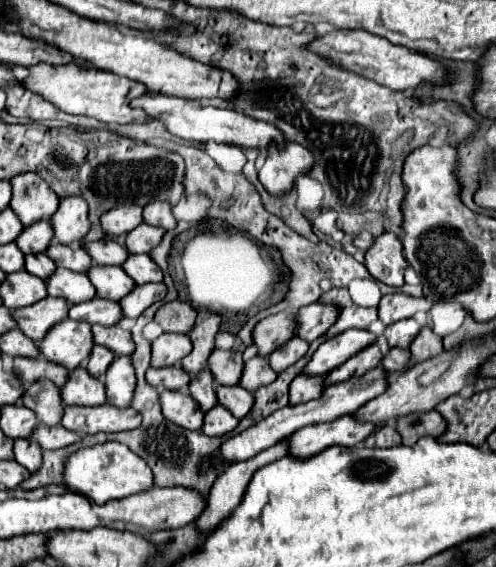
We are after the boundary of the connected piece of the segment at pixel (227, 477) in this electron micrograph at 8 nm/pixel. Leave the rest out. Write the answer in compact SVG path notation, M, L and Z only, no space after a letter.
M282 440L282 442L274 444L272 448L262 450L254 458L244 460L244 462L236 462L230 468L222 470L218 474L216 482L210 488L204 512L196 520L198 528L204 530L204 532L210 532L210 528L214 528L214 524L218 520L224 520L236 508L238 500L242 500L242 492L246 490L246 484L250 482L250 476L258 468L262 468L266 464L272 464L274 460L278 460L286 454L288 454L288 444Z

